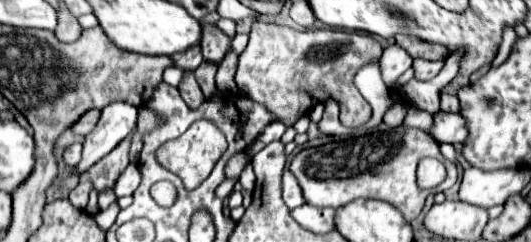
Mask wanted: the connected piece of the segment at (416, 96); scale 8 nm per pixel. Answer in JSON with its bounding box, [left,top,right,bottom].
[403,55,457,113]

